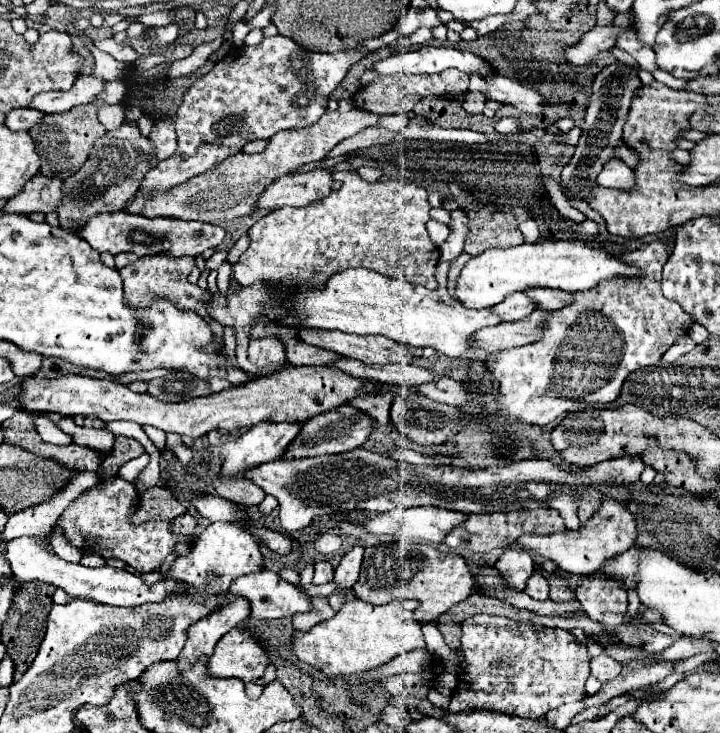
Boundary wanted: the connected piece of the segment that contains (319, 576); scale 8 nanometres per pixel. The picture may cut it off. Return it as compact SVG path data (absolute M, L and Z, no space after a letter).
M317 561L313 583L323 585L323 583L329 583L329 581L333 581L333 565L329 561Z

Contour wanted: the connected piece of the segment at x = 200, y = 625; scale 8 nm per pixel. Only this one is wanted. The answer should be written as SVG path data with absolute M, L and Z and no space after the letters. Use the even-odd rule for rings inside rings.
M233 599L231 603L227 603L227 607L221 607L219 611L215 611L209 617L191 625L187 643L185 643L185 647L177 659L179 661L177 667L183 671L183 669L193 667L193 663L197 661L199 655L211 657L215 643L227 631L231 631L241 621L245 621L247 617L249 617L247 599Z

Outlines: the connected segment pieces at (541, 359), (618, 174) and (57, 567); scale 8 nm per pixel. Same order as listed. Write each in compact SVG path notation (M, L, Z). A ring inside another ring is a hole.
M663 241L621 255L621 261L639 267L645 277L609 279L591 291L573 293L573 303L553 311L547 319L543 339L487 355L485 363L499 381L497 415L543 427L563 413L579 411L573 407L613 403L633 371L657 365L675 339L683 337L693 325L691 315L661 293L659 271L667 259L669 251Z
M615 157L603 165L603 171L597 175L597 183L601 187L611 187L611 189L631 189L635 185L631 167L627 167L621 159Z
M21 537L21 539L9 541L5 557L11 563L15 579L19 579L19 581L37 581L39 579L43 583L51 583L51 585L63 589L71 597L83 597L83 599L91 599L95 603L135 607L135 605L143 605L143 603L161 601L165 595L169 595L173 591L191 591L191 587L185 587L183 583L177 583L177 581L159 581L155 585L145 585L137 573L129 573L129 571L115 569L115 567L89 569L79 563L63 561L53 553L53 549L47 541L41 541L35 537Z

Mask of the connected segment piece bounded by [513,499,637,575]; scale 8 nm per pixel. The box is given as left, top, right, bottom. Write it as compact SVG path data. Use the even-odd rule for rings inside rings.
M603 499L599 505L599 511L581 525L581 531L565 531L565 533L553 533L553 535L523 535L519 537L513 547L531 551L535 557L545 557L555 561L559 571L569 575L587 575L599 569L611 555L621 555L629 547L635 545L637 539L637 525L635 517L623 503L617 503L613 499Z

